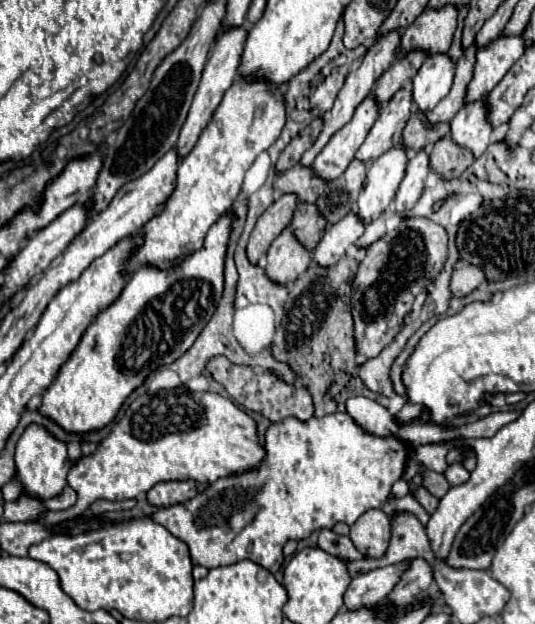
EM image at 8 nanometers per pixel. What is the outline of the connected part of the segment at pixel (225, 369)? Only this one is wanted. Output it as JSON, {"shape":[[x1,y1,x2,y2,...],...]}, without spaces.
{"shape":[[219,356,219,358,213,358,209,362,209,374,221,382,225,386,225,390,229,392,229,396,237,402,237,404,243,404,247,410,255,410,255,412,261,412,265,418,269,418,271,422,281,422,289,416,305,422,313,416,313,402,311,402,311,396,309,392,303,388,303,386,289,386,289,384,283,384,281,380,277,380,271,372,265,372,265,370,253,370,249,366,235,366,231,364,227,358]]}

